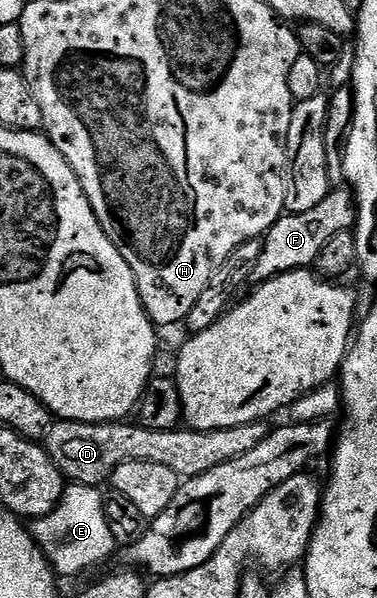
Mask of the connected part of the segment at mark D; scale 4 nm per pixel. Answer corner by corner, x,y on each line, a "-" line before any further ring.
64,419
52,422
47,431
45,450
64,480
84,483
87,487
106,484
117,465
125,465
125,461
153,461
153,465
165,465
188,480
201,473
209,473
209,469
217,469
217,465
225,465
225,461
233,461
233,457
241,457
241,453
249,453
249,449
265,441
268,430
268,424
261,419
212,431
166,431
145,429
131,421
78,423

